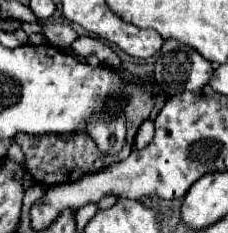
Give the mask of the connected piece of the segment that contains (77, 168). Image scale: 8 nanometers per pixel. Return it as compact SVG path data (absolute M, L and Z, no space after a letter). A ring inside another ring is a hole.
M70 132L66 134L44 134L44 136L28 136L18 134L16 142L22 146L22 152L26 154L26 166L34 180L44 186L54 186L62 182L72 182L76 178L82 178L84 174L92 174L100 168L110 166L112 162L120 162L126 156L104 156L90 134L86 132ZM100 160L100 162L98 162Z

